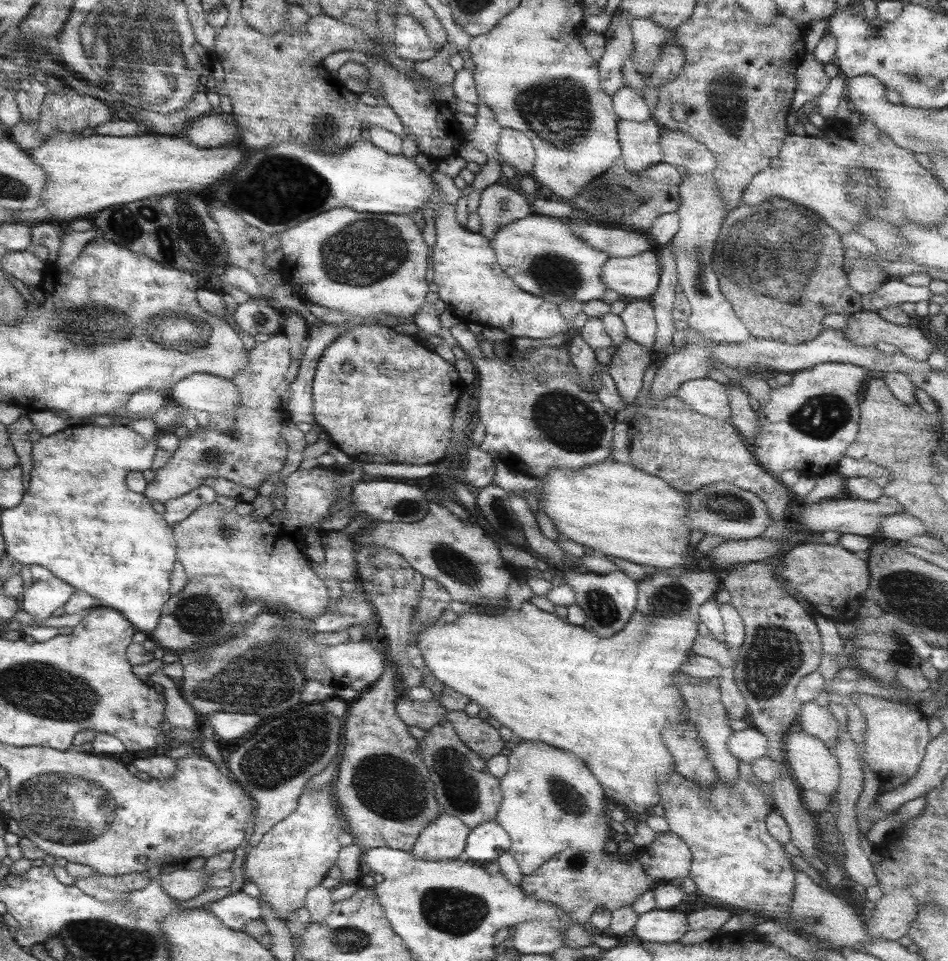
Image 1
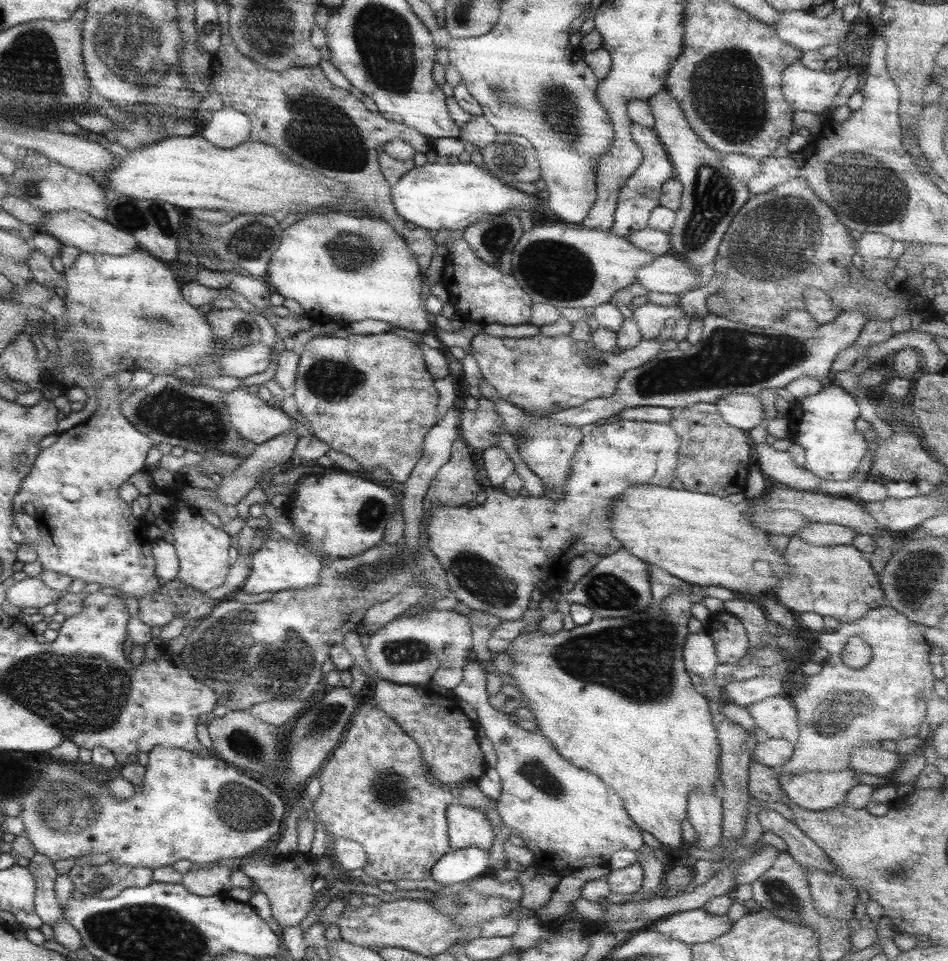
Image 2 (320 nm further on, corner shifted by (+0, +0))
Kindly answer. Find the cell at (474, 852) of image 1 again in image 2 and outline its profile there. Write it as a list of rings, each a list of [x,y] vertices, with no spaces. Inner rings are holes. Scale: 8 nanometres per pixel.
[[[467,847],[446,852],[431,867],[430,878],[437,884],[455,884],[478,878],[485,868],[493,865],[489,854],[478,848]]]

